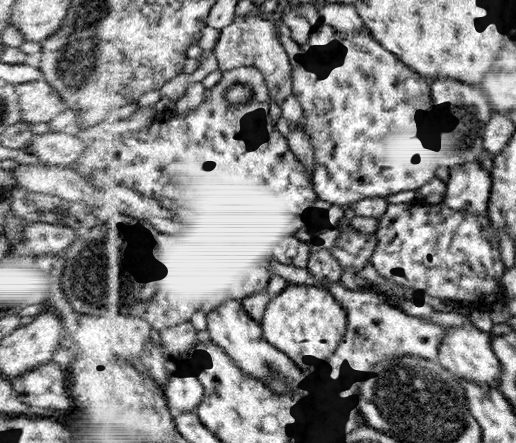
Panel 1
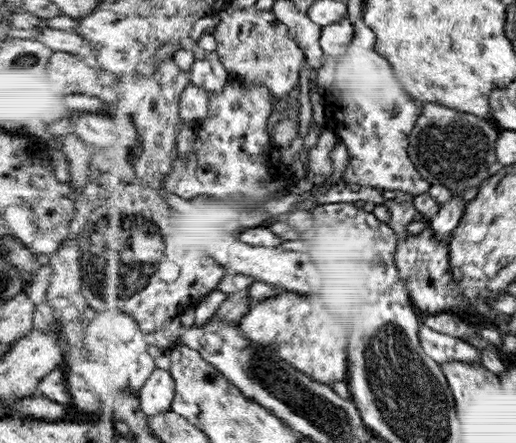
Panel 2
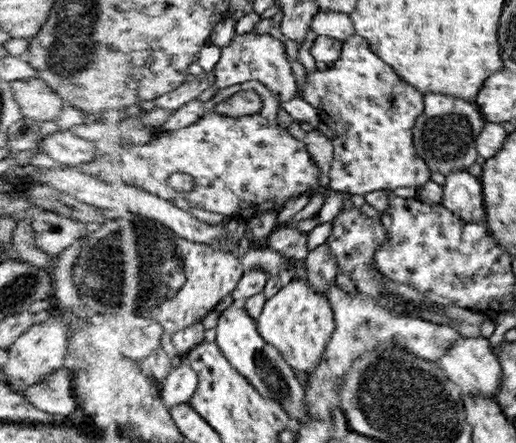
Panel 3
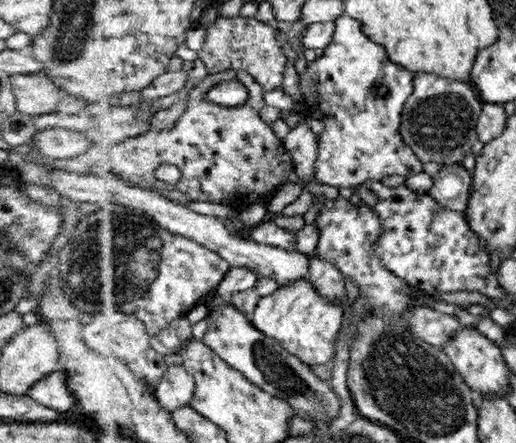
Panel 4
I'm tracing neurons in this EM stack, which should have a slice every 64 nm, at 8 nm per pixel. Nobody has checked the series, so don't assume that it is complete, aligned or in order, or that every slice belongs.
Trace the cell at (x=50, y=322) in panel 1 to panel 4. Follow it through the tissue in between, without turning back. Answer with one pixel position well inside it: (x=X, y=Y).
(x=32, y=354)

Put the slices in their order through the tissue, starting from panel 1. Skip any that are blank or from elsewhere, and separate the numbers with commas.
1, 3, 4, 2

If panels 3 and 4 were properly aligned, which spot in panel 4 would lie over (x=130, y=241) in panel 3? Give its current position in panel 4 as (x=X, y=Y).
(x=108, y=233)

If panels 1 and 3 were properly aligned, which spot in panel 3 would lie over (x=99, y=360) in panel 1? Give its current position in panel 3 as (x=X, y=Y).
(x=108, y=358)

